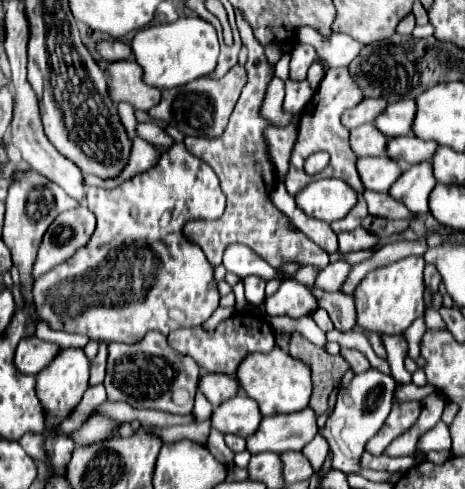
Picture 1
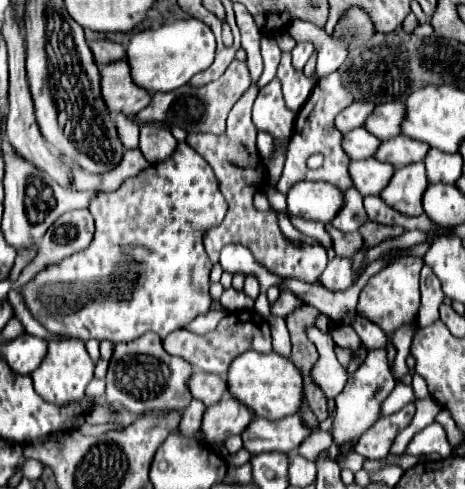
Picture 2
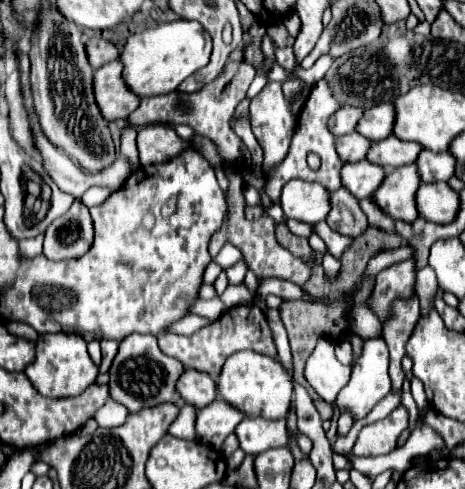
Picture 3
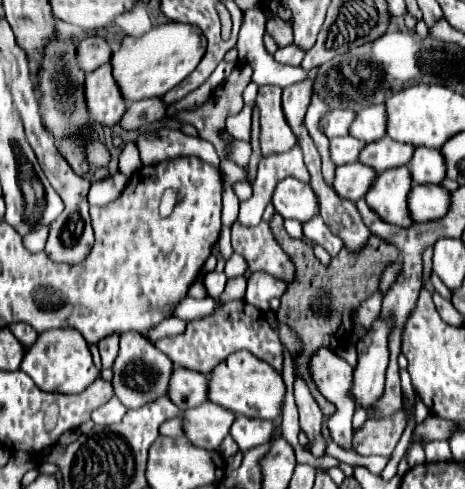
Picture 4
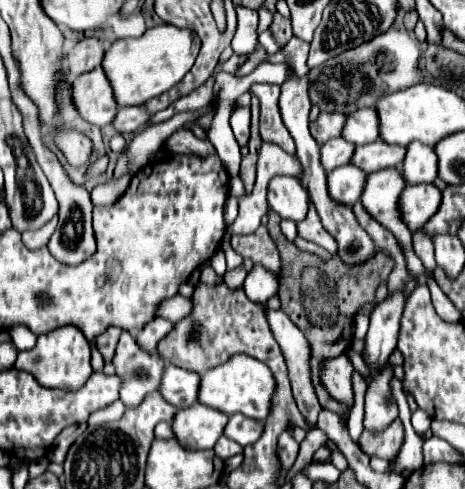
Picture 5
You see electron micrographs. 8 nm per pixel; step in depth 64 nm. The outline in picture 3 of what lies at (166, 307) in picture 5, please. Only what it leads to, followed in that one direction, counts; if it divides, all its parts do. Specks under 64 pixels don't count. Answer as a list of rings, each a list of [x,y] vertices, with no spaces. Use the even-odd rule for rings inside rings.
[[[214,298],[214,300],[200,300],[190,314],[200,314],[204,318],[212,318],[212,320],[218,320],[220,314],[224,314],[226,306],[222,304],[220,298]]]

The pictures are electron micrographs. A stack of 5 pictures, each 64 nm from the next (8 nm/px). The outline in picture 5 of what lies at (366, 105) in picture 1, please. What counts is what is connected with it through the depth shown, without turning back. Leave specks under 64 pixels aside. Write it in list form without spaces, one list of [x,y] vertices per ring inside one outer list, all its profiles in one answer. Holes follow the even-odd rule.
[[[322,112],[318,116],[318,120],[314,120],[310,124],[310,132],[318,144],[324,144],[324,142],[340,136],[340,132],[346,124],[346,118],[348,116],[342,112]]]

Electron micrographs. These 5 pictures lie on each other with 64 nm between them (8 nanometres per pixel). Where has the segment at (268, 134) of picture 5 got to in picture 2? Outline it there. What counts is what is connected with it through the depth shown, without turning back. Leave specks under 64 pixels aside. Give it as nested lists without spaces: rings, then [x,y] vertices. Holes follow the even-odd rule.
[[[274,78],[270,84],[266,84],[256,102],[254,102],[254,112],[252,120],[258,130],[266,130],[272,136],[276,136],[276,154],[272,160],[264,160],[264,166],[268,170],[268,184],[276,186],[276,180],[280,178],[282,166],[284,166],[284,156],[286,156],[286,142],[292,134],[296,114],[286,108],[282,92],[280,92],[280,82]]]

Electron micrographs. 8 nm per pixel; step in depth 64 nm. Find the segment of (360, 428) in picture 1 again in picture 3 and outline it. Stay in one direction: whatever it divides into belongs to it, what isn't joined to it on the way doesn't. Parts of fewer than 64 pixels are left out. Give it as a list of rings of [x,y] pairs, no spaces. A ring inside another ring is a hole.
[[[382,338],[366,340],[360,362],[352,368],[350,382],[338,394],[336,406],[340,412],[350,412],[354,420],[362,420],[390,392],[390,388],[392,388],[392,382],[388,376],[388,348],[386,348],[386,344]]]

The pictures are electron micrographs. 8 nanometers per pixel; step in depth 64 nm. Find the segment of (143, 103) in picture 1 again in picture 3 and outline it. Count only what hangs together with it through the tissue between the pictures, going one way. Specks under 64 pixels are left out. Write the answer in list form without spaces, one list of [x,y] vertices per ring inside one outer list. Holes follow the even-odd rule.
[[[116,60],[104,64],[94,74],[96,102],[108,122],[126,120],[126,116],[130,116],[140,106],[140,96],[132,96],[132,92],[128,92],[128,86],[124,84],[122,68],[124,66],[120,64],[120,60]]]

